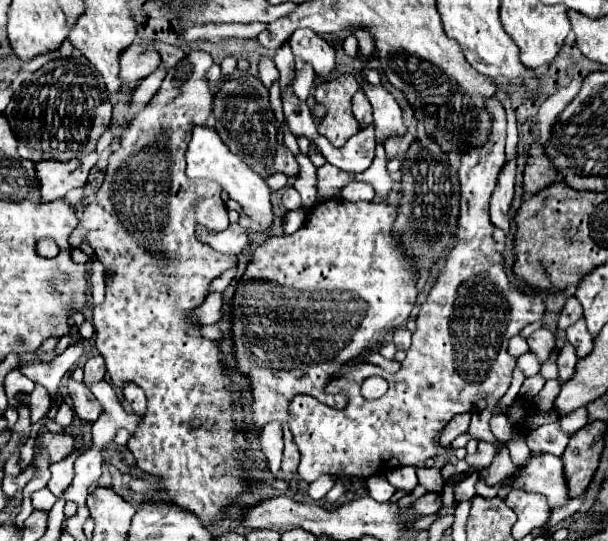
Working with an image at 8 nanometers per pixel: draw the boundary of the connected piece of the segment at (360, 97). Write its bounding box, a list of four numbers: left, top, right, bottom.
[353,90,373,128]

